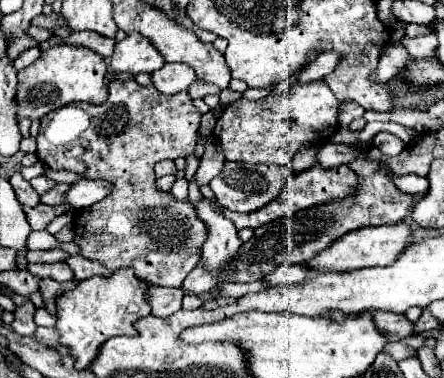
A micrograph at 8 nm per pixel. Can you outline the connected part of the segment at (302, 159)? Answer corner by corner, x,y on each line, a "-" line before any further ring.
306,146
306,150
302,150
302,154
298,154
298,158
294,158
292,162
292,172
298,174
302,170
308,170
316,164
316,148
314,146

